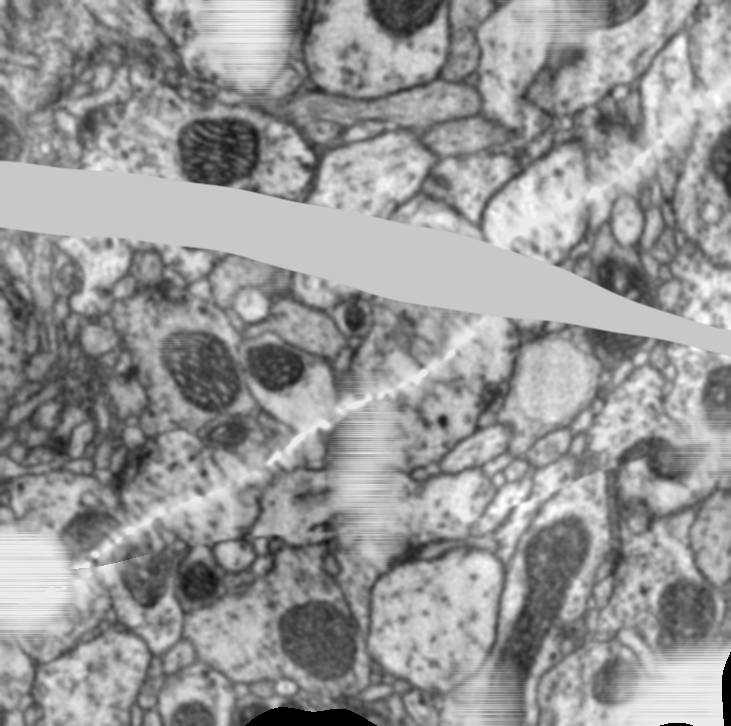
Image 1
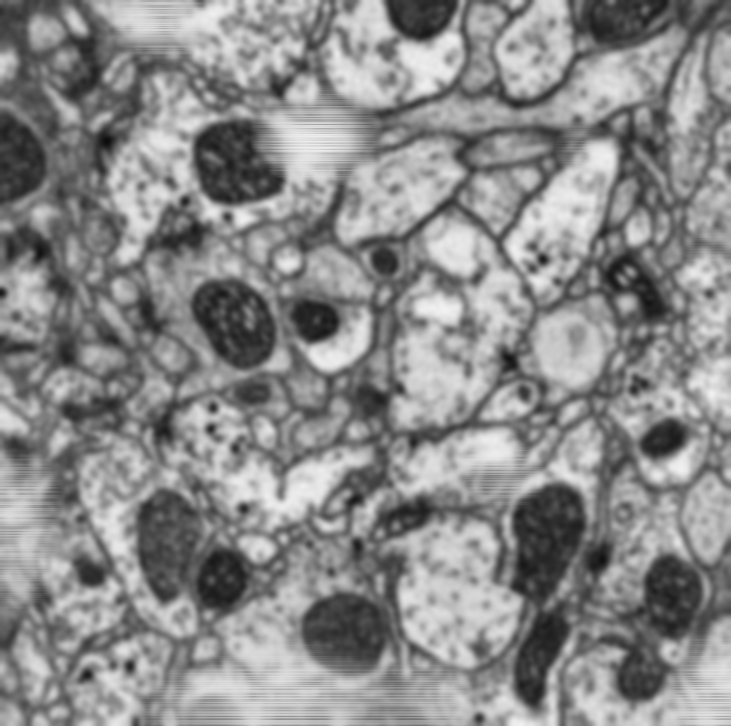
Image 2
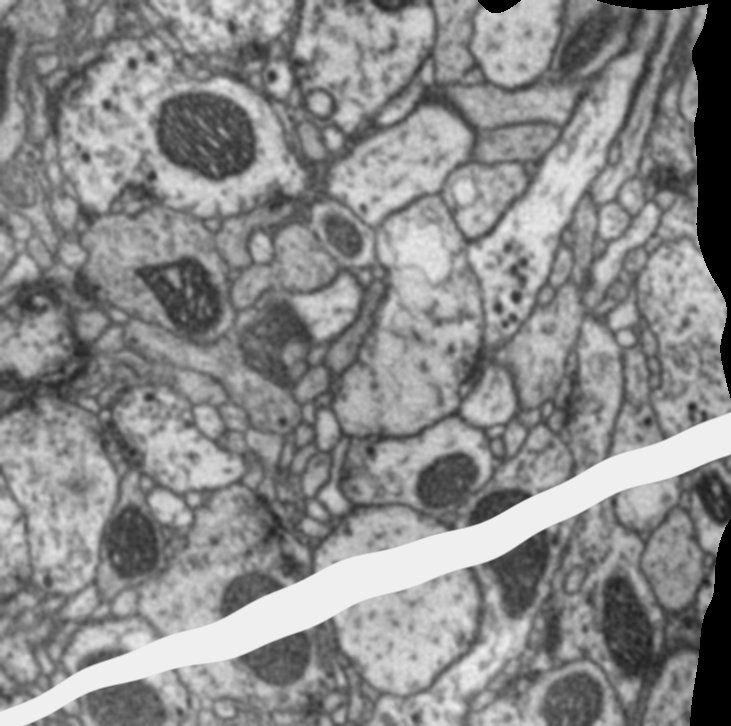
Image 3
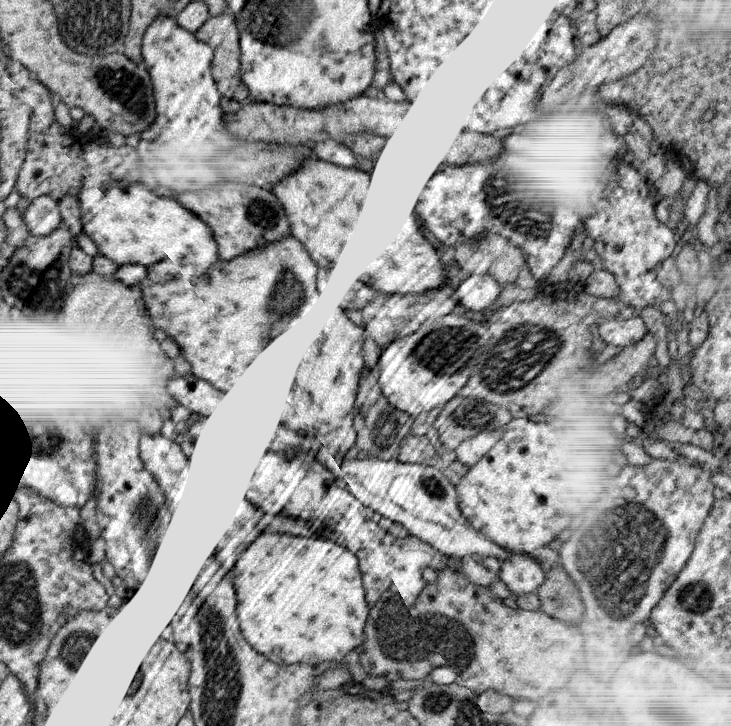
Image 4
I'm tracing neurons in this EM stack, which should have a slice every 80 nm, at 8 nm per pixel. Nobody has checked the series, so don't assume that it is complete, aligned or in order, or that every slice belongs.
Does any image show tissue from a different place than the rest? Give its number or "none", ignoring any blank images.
none

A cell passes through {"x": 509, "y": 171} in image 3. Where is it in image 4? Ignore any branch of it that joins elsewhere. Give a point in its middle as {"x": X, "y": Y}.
{"x": 240, "y": 216}

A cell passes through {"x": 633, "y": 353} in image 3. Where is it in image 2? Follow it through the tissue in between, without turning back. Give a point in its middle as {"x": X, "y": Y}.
{"x": 667, "y": 433}

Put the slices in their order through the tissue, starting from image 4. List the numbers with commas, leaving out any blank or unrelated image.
4, 1, 2, 3

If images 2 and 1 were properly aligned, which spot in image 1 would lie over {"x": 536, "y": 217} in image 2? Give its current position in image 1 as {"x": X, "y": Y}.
{"x": 518, "y": 205}

